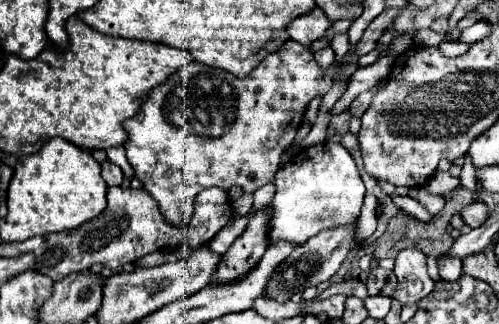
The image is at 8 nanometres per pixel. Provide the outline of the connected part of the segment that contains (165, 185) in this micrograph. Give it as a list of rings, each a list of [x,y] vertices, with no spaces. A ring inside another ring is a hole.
[[[287,40],[277,52],[265,56],[265,60],[261,60],[261,64],[245,78],[193,60],[171,74],[161,86],[153,88],[139,112],[123,122],[123,128],[129,134],[129,140],[125,142],[127,160],[143,182],[143,188],[159,202],[163,216],[171,224],[175,222],[179,228],[185,228],[189,216],[193,216],[193,200],[203,188],[221,186],[229,190],[231,186],[241,186],[245,192],[253,194],[273,180],[281,156],[291,146],[297,128],[303,122],[309,100],[329,92],[333,72],[335,68],[323,76],[307,46],[295,40]]]

